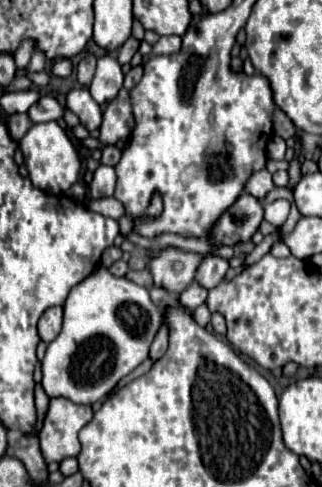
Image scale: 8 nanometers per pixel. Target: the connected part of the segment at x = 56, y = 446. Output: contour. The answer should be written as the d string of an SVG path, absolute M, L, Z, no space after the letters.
M55 397L45 413L39 443L45 463L77 457L81 451L79 431L93 419L91 405L75 405L65 397Z

